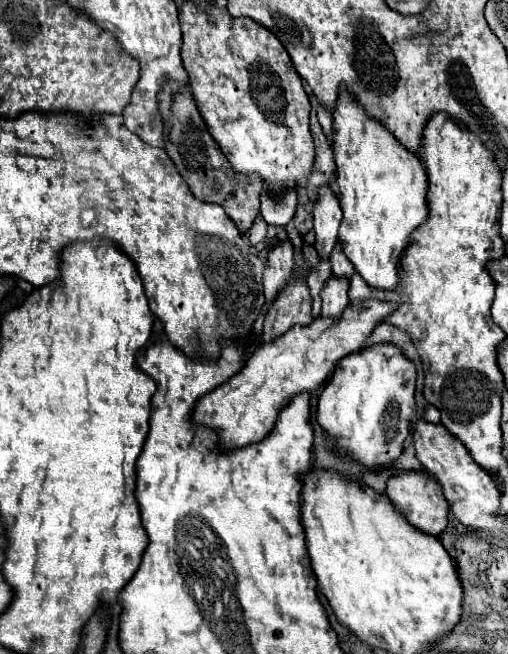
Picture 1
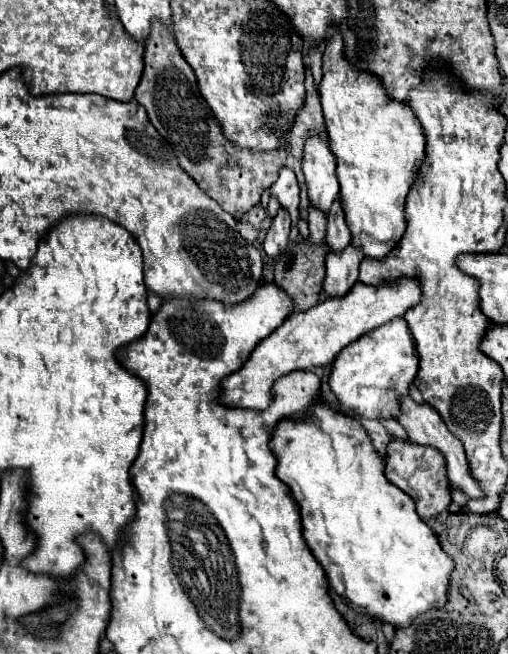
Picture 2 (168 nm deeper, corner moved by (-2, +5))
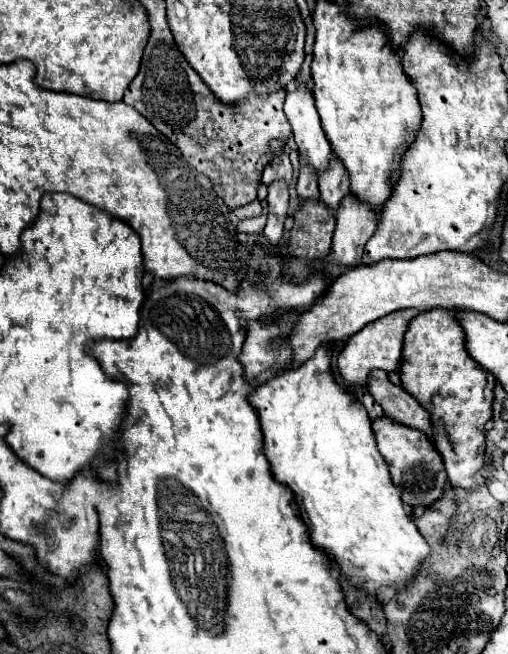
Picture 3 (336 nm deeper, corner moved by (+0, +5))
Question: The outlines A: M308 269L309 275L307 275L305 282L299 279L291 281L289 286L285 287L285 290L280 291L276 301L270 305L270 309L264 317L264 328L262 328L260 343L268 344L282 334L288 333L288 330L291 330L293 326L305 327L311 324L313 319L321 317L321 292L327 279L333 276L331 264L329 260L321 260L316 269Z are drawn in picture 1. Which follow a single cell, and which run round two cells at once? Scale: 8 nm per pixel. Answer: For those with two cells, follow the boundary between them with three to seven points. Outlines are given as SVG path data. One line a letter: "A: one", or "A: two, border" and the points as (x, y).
A: two, border (305, 282), (311, 296), (311, 315), (313, 318)

